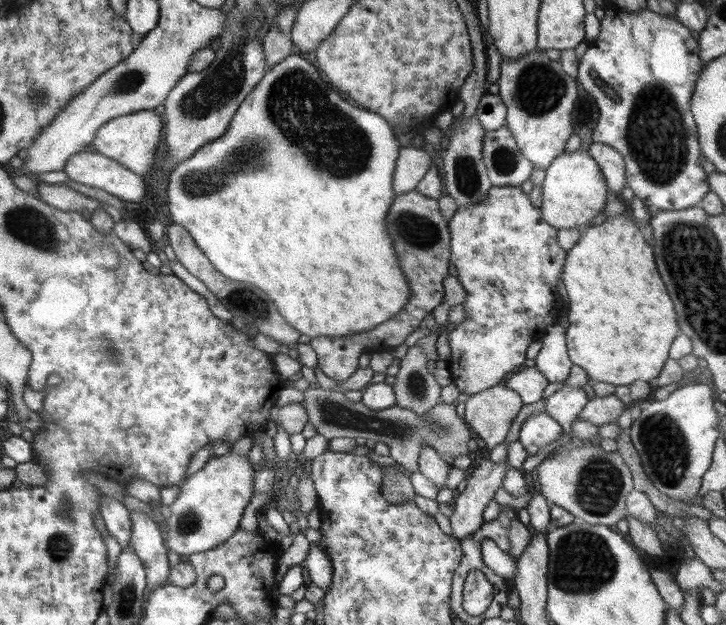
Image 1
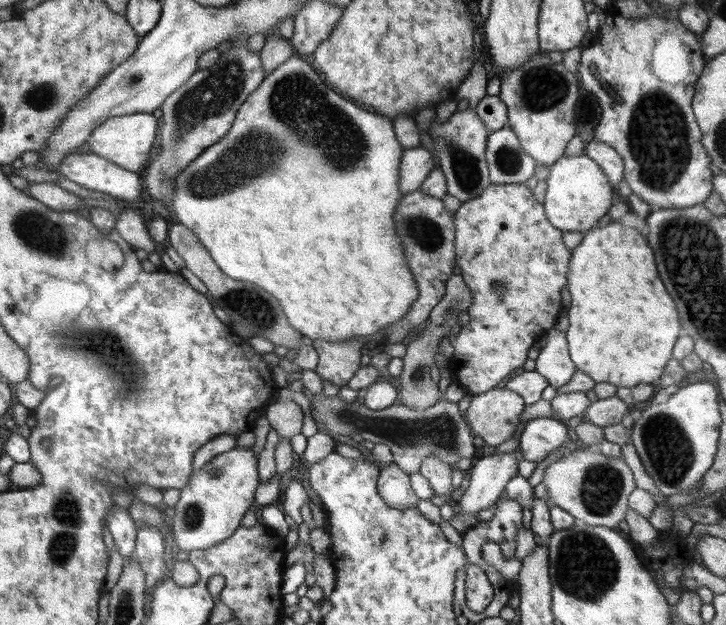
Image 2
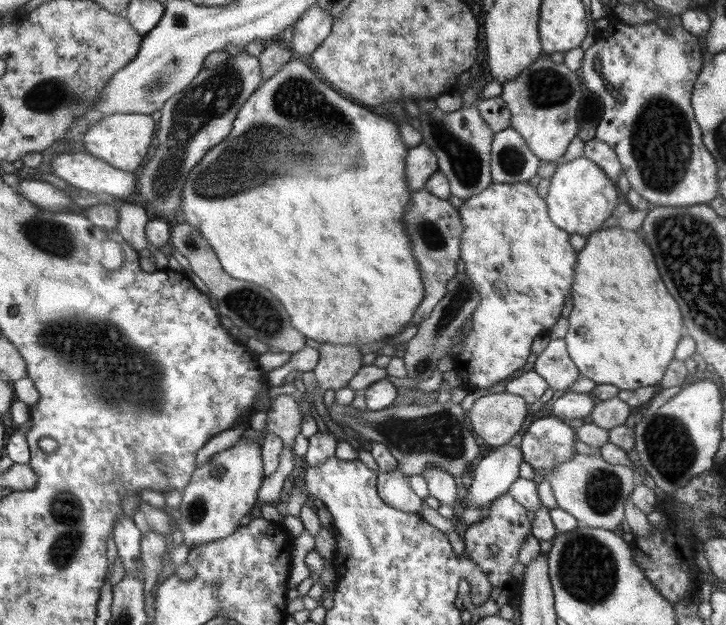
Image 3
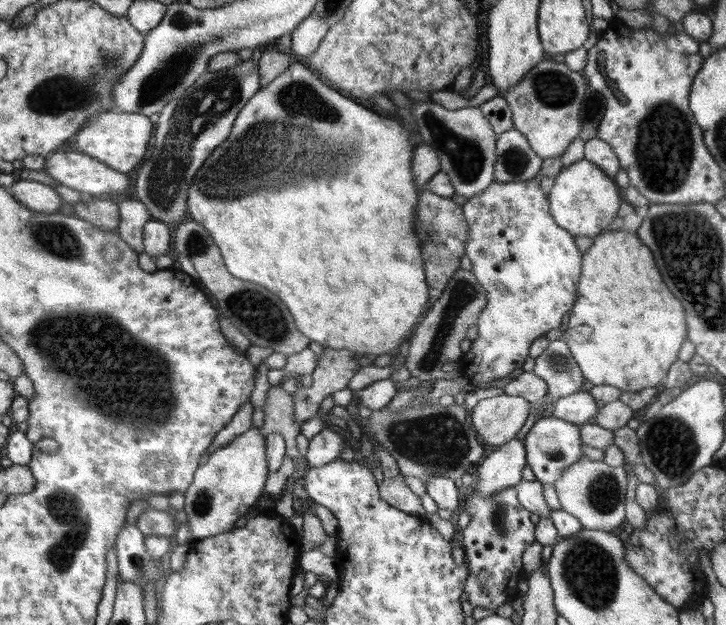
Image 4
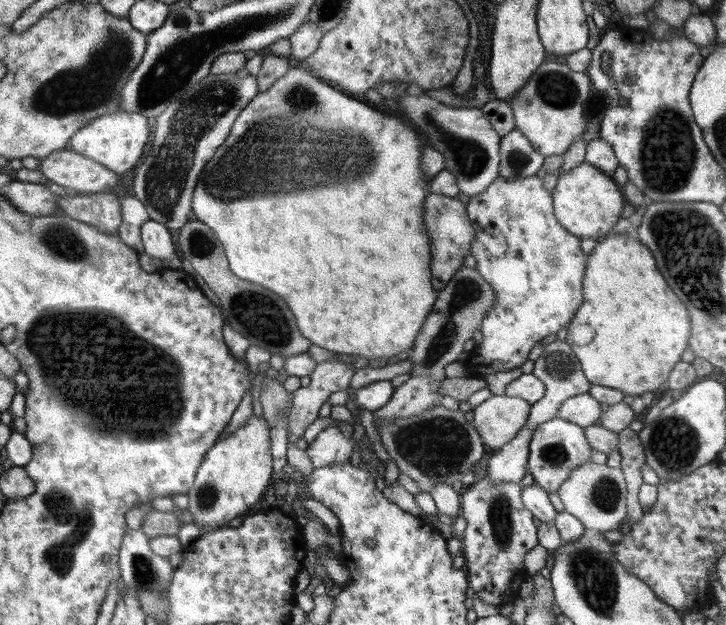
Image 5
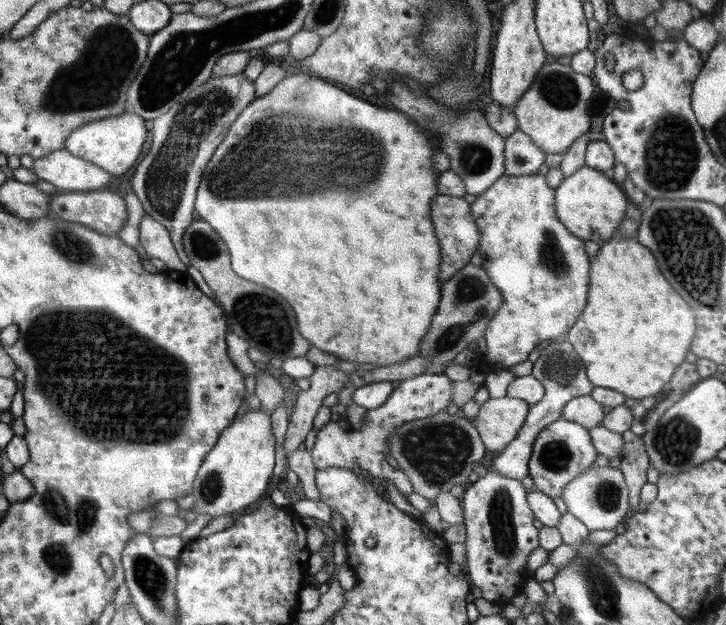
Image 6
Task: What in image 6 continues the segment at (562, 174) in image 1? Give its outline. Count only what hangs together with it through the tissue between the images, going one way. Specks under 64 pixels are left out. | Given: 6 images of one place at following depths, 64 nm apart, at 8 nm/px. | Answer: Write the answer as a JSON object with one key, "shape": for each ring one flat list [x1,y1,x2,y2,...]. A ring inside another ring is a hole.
{"shape":[[582,166,572,176,564,177,554,189,556,214,568,230,583,241,592,240,603,244,618,236,618,226,626,216,629,199,608,173]]}

